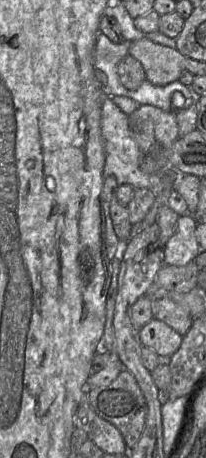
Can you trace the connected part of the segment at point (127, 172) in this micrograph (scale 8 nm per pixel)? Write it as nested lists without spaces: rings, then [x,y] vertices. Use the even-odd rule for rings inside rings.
[[[124,96],[105,97],[102,102],[102,135],[105,142],[105,165],[103,178],[114,176],[118,185],[128,184],[134,189],[147,188],[154,190],[160,183],[160,173],[148,174],[141,169],[142,153],[133,138],[128,115],[140,105],[133,99]]]

